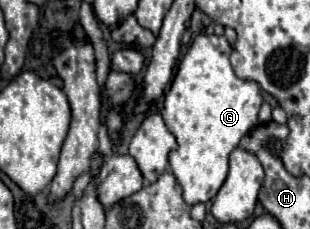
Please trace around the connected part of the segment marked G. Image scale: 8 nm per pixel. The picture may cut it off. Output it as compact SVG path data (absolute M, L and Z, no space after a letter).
M196 36L180 60L178 72L164 98L162 116L176 136L178 148L170 152L170 170L192 206L216 196L228 176L228 156L240 138L258 124L262 90L252 80L242 80L230 64L232 46L224 36Z

